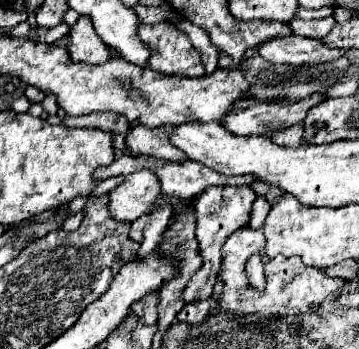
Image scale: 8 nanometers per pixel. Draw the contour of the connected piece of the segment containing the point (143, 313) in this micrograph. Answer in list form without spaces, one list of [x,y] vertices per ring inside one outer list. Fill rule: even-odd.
[[[148,294],[142,300],[138,300],[130,308],[130,312],[138,318],[140,324],[146,324],[146,326],[156,324],[156,294]]]

